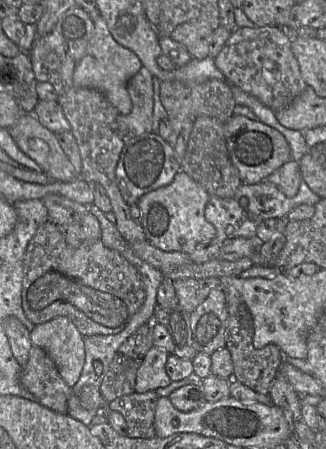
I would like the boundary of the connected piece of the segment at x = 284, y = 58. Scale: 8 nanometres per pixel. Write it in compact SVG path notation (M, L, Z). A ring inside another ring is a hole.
M277 26L238 27L231 32L214 63L228 81L277 111L290 105L308 87L291 50L291 41L290 34Z

